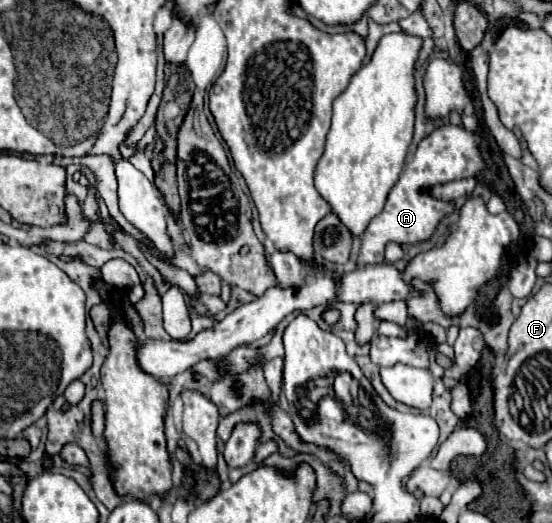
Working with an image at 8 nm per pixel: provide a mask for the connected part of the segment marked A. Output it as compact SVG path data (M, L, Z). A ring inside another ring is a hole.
M452 124L434 130L428 138L424 138L418 144L416 154L408 160L400 180L390 190L384 210L376 218L372 218L368 230L362 236L360 256L358 256L356 264L358 266L382 264L384 262L384 246L388 242L416 244L416 242L428 240L434 234L436 224L442 220L442 216L452 212L452 204L436 200L428 194L422 194L420 188L450 182L450 180L460 180L466 176L476 176L482 168L484 168L484 160L480 156L474 134L470 134L466 128L452 126Z

